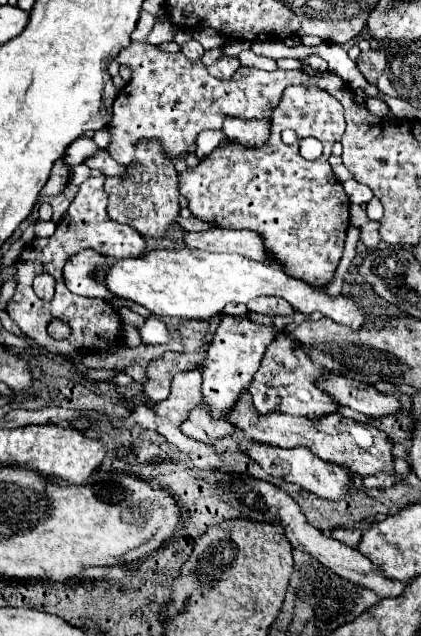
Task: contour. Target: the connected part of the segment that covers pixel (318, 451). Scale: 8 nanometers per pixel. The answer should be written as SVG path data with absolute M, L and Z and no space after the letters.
M244 394L244 398L242 398L242 402L238 402L238 410L234 410L234 418L230 418L230 422L236 428L244 430L248 438L254 438L264 444L280 446L280 448L304 446L304 448L312 450L312 454L316 454L318 458L322 458L326 462L334 462L338 466L346 466L352 474L358 474L362 478L374 476L378 472L394 474L394 456L392 456L394 442L392 442L392 438L384 430L378 430L376 426L360 424L360 422L344 418L340 414L328 414L328 418L320 418L316 424L306 422L306 418L294 418L290 414L260 416L250 402L250 394Z

